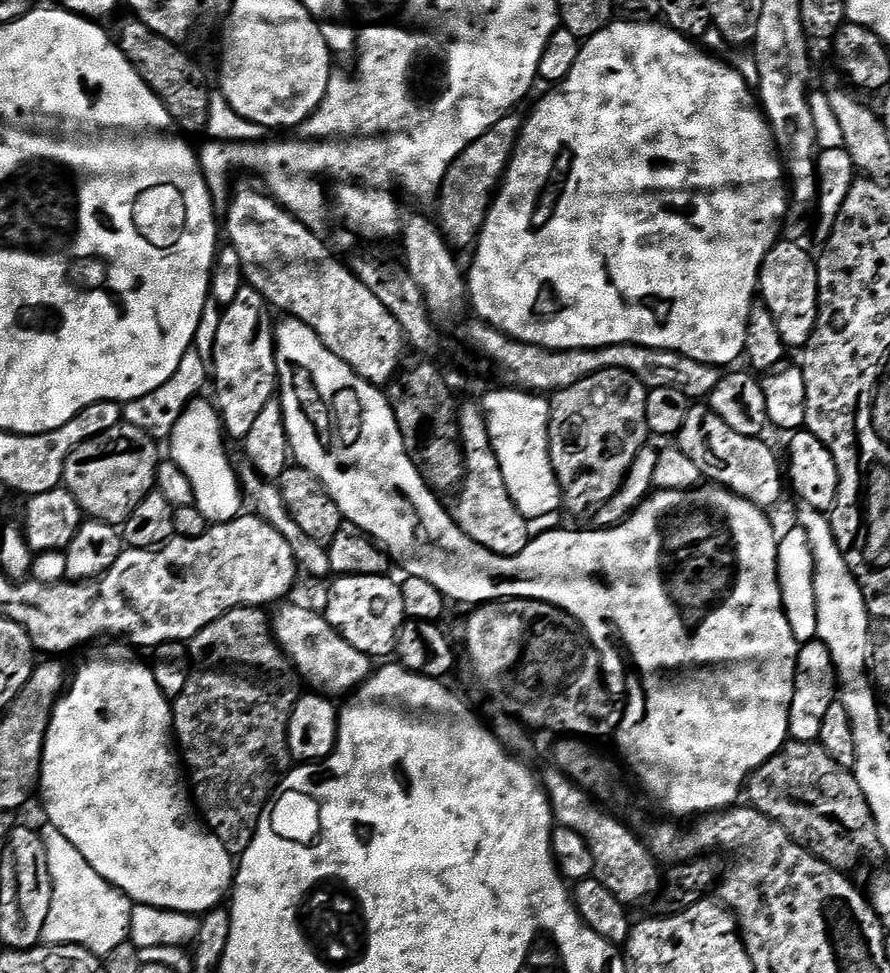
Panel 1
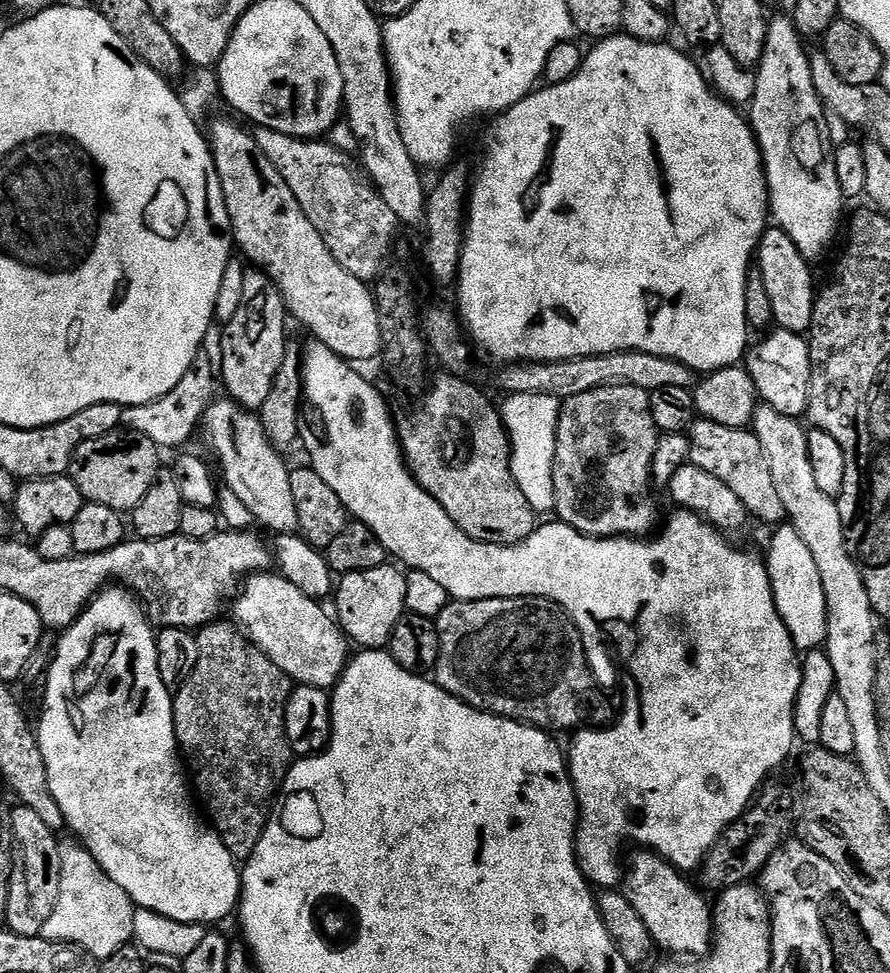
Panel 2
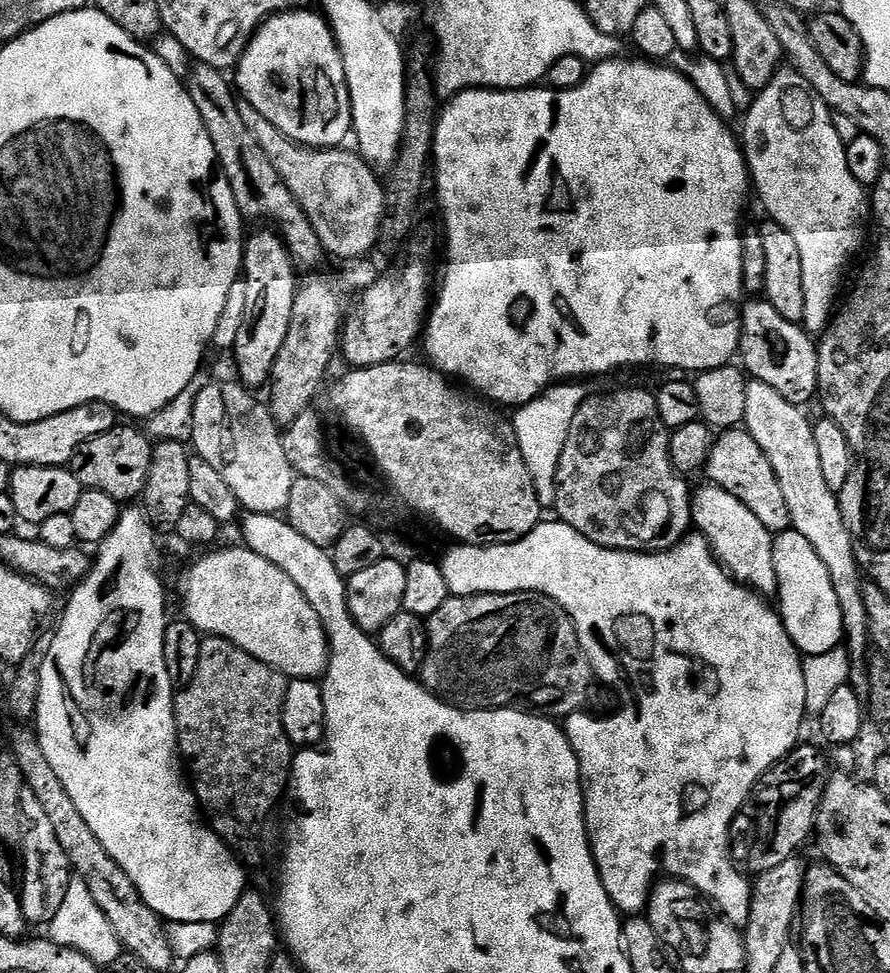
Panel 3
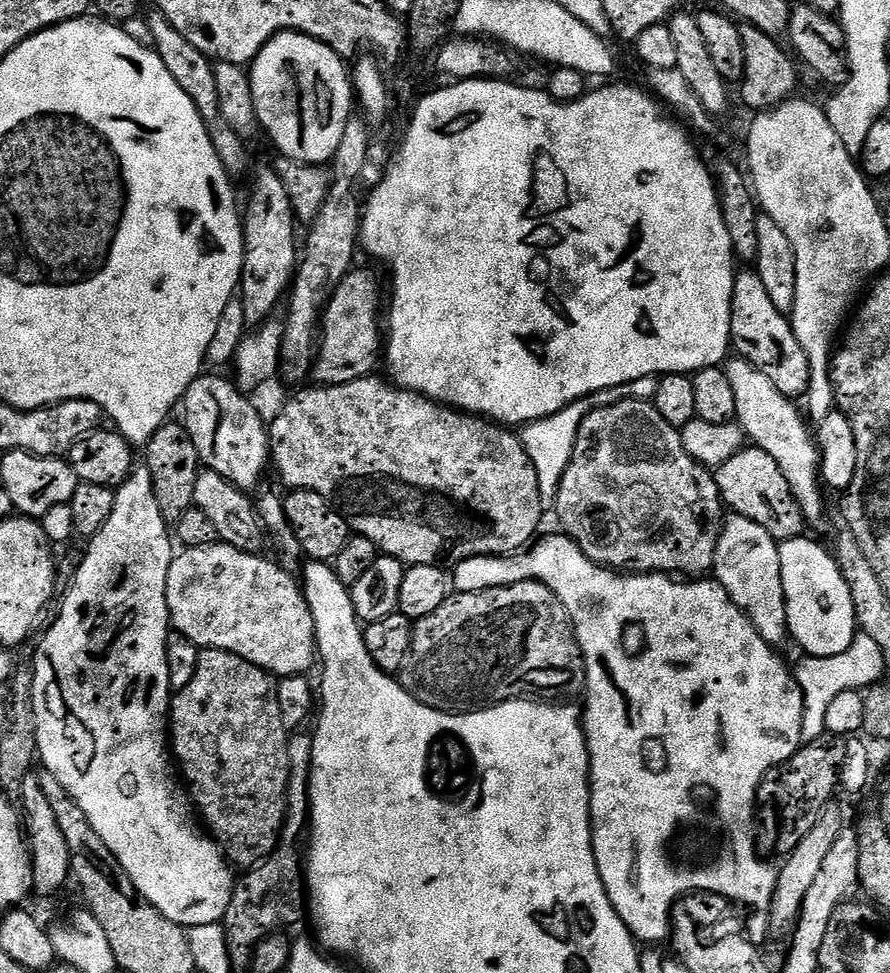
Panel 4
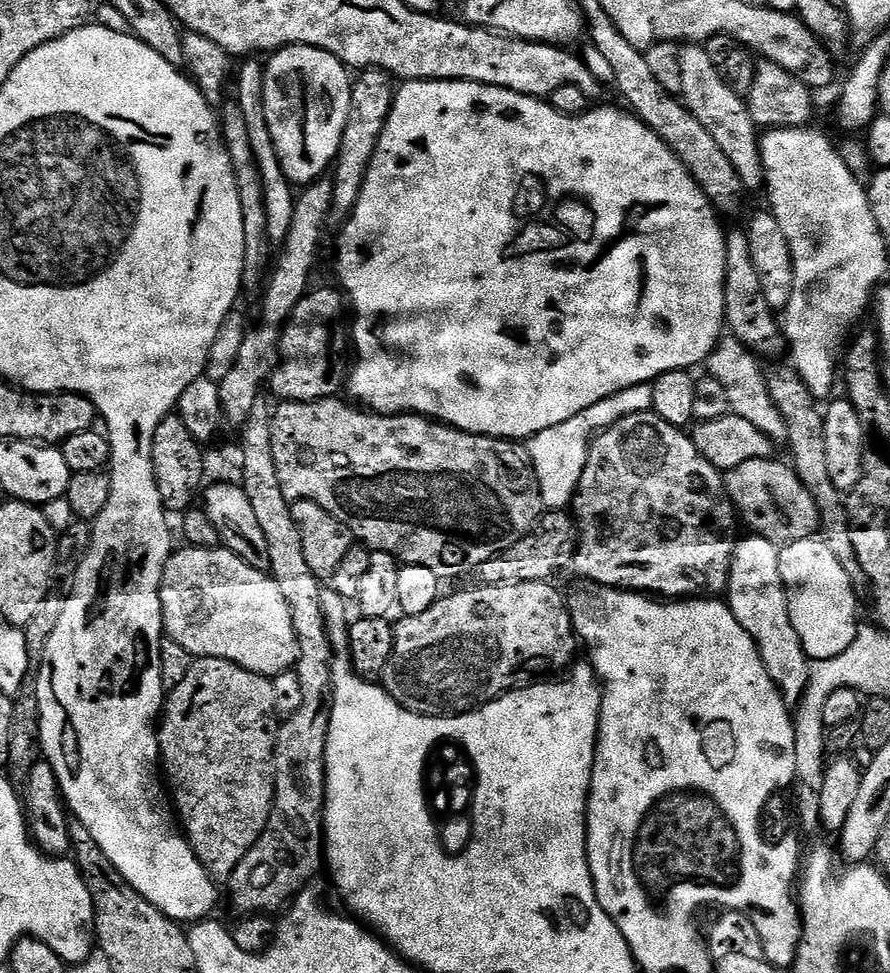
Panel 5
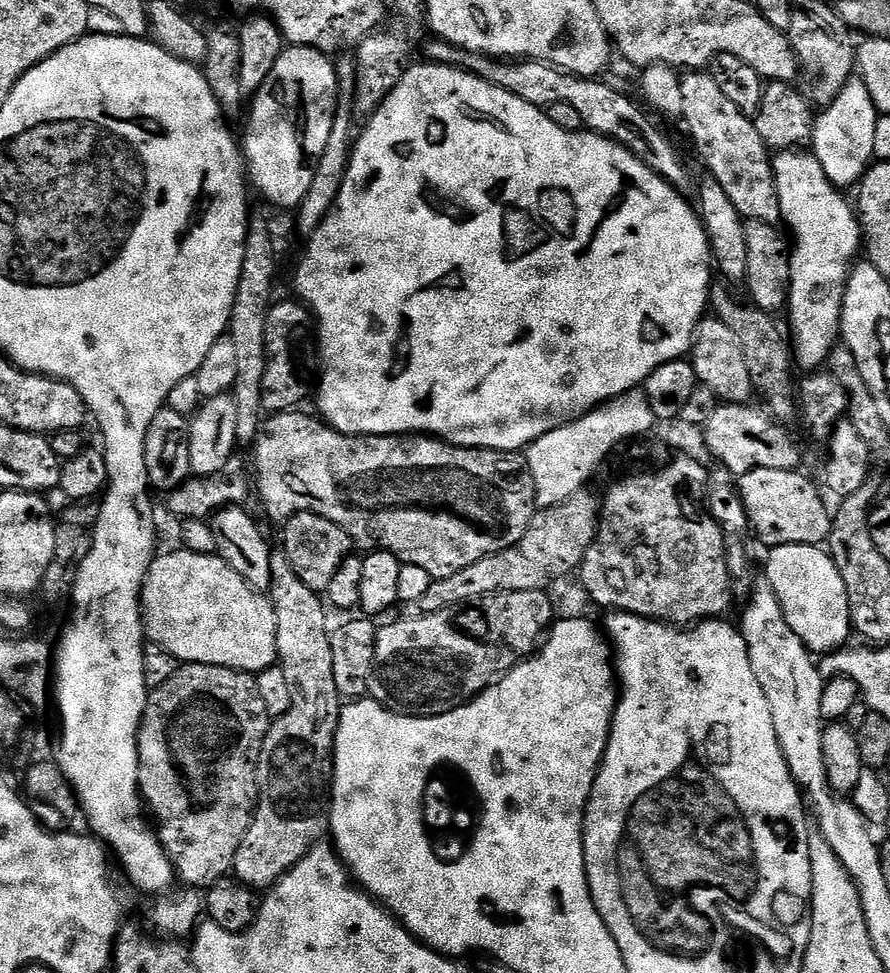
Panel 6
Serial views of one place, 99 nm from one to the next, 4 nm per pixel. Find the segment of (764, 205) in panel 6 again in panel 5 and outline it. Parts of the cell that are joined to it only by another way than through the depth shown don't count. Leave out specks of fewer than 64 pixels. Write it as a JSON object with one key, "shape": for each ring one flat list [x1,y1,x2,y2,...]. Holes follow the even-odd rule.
{"shape":[[688,42,680,48,678,67,682,70,682,90,678,93,679,99,688,107,690,114,706,126,707,132,718,142,722,154,730,158,734,170,738,170,738,178,742,178,745,189,763,189,764,167,760,157,760,136,756,124,750,118,750,110,745,97,734,94,722,77,714,62,710,62,710,54,706,54,703,46,696,42]]}

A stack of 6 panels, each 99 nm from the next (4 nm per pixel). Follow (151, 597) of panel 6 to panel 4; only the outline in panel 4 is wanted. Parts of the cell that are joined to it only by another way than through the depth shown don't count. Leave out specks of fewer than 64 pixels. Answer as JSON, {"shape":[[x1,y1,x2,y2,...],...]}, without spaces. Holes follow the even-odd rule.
{"shape":[[223,542,184,548,181,553,181,556,180,553,173,555,166,578,168,618,175,631,190,638,199,649,217,648,238,654,277,678,307,673,307,668,317,663,314,618,301,585,292,581,291,571,285,570,275,559,263,560,263,555,243,552]]}

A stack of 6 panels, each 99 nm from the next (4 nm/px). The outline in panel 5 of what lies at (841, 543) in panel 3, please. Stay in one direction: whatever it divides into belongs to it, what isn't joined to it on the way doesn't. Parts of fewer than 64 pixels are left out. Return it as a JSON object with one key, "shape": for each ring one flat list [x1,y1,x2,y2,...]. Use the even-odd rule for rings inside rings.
{"shape":[[724,338,716,345,716,349,706,361,707,375,718,378,722,382,722,390,726,390,728,407,731,415,746,418,750,426,758,426,762,434,769,436,772,441,780,442,786,437,786,426,774,402,770,402,770,392,764,382,765,373,760,372,761,361,742,342,735,338],[728,339,728,340,727,340]]}

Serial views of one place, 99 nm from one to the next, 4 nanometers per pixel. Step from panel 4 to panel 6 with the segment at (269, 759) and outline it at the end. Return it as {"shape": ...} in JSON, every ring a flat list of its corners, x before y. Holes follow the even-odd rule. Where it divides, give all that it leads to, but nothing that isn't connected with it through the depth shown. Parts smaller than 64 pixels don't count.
{"shape":[[184,664,177,667,174,678,162,686,151,689,148,694,148,705,144,711,144,721,140,723,138,738,138,754,140,755,140,795,158,829,160,845,168,852,177,877,185,880,192,890,207,890,219,884,233,871,236,862,236,851,242,846,242,838,246,838,246,830,250,830,252,815,256,812,258,789,256,786,256,767,262,754,262,746,266,742,266,734,272,729,272,717,266,710,266,702,258,690,256,676,251,672,239,672,233,668,210,666,209,664]]}

